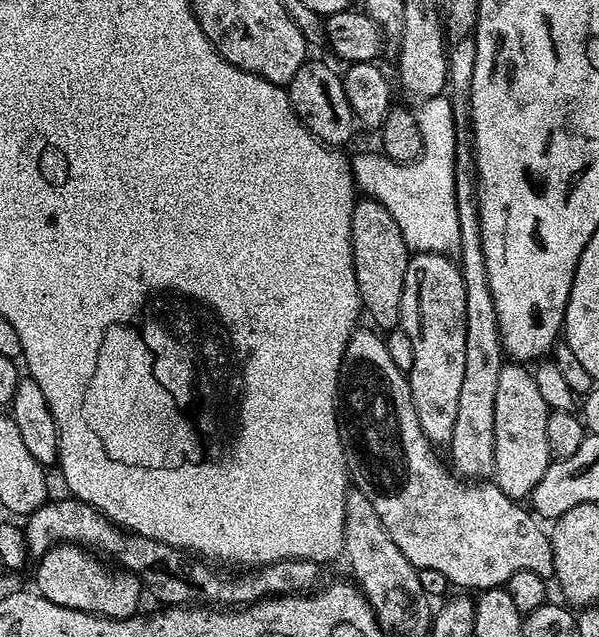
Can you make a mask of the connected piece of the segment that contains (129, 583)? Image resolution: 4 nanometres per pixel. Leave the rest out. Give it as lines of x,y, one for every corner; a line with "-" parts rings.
53,545
43,557
37,558
38,570
34,573
34,581
38,584
35,585
36,592
60,607
72,607
72,611
95,613
121,621
135,616
139,612
138,604
144,598
142,580
121,567
101,563
106,564
81,545

